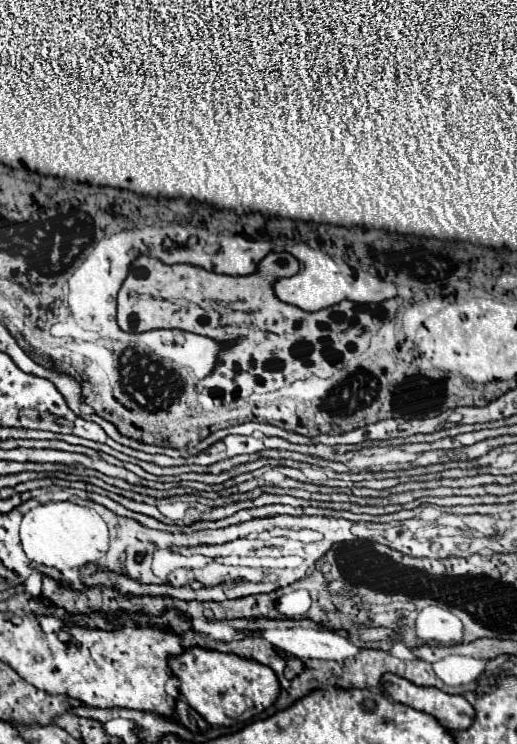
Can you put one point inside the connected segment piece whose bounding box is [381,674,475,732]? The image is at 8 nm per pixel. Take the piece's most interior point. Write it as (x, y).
(457, 713)

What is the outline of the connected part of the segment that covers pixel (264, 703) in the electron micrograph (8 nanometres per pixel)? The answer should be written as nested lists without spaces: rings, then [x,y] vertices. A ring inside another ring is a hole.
[[[191,648],[181,656],[171,658],[169,666],[181,680],[181,696],[215,728],[231,728],[237,722],[251,720],[273,706],[279,696],[279,680],[271,668],[235,658],[235,654]]]

